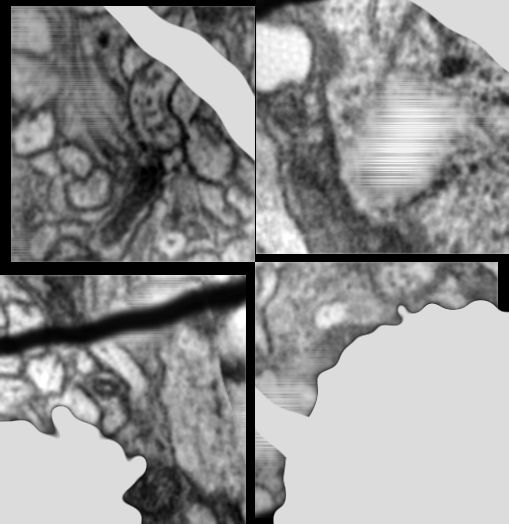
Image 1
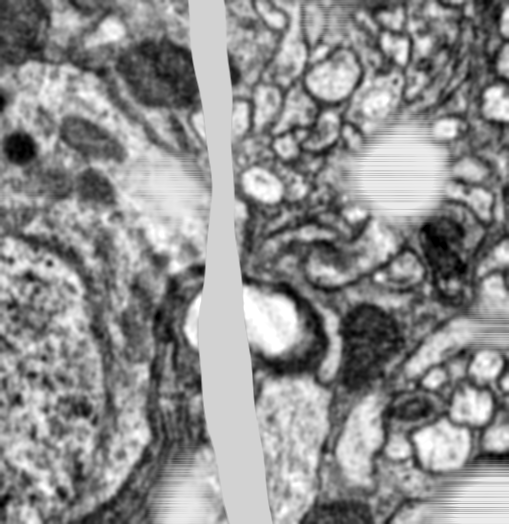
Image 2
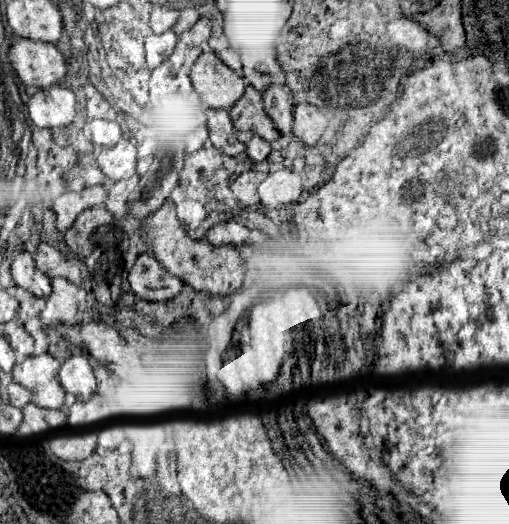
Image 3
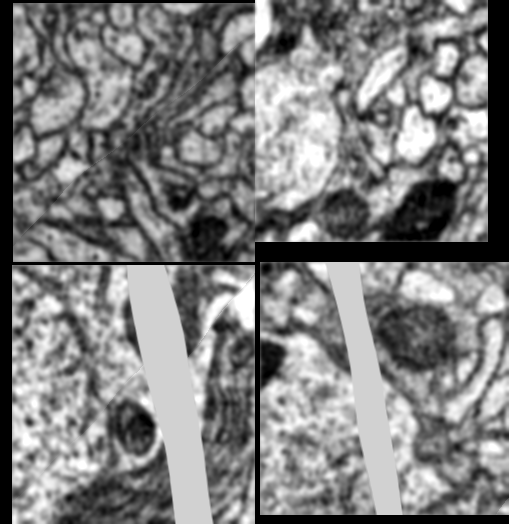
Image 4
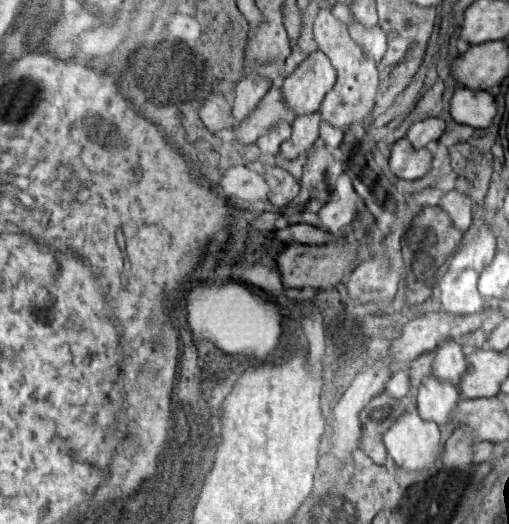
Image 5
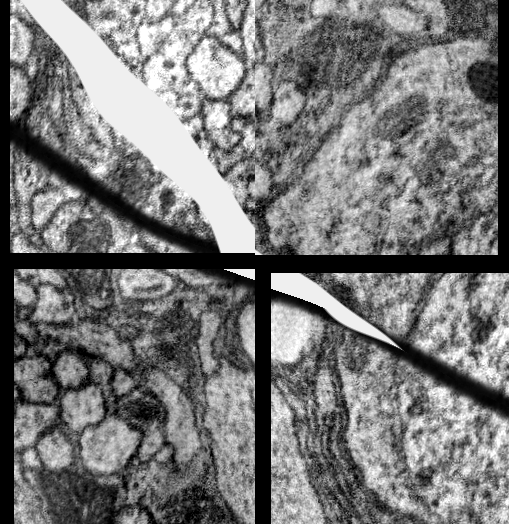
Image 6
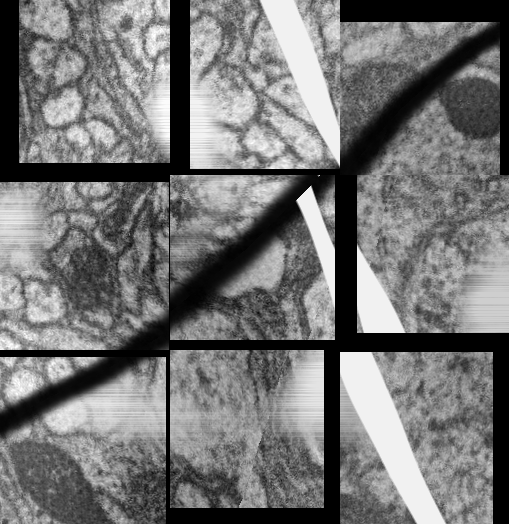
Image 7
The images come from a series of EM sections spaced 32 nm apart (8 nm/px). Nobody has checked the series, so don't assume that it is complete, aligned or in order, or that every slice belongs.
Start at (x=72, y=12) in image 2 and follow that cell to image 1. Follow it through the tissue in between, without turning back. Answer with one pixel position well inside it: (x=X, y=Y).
(x=449, y=295)

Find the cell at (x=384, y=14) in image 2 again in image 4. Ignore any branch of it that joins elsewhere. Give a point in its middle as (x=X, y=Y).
(x=121, y=12)

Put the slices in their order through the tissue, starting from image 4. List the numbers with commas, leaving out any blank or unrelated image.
4, 7, 1, 5, 6, 3, 2

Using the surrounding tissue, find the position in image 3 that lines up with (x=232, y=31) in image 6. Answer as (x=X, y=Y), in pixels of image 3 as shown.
(x=232, y=50)

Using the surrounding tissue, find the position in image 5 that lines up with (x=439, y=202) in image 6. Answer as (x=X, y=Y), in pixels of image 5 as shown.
(x=69, y=219)

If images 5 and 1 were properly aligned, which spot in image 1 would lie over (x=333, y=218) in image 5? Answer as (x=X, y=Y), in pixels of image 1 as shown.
(x=171, y=244)

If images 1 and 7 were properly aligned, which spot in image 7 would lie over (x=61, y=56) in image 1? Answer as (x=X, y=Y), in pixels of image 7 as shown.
(x=80, y=40)

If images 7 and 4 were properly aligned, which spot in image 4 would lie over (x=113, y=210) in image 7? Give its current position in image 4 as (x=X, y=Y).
(x=175, y=177)

